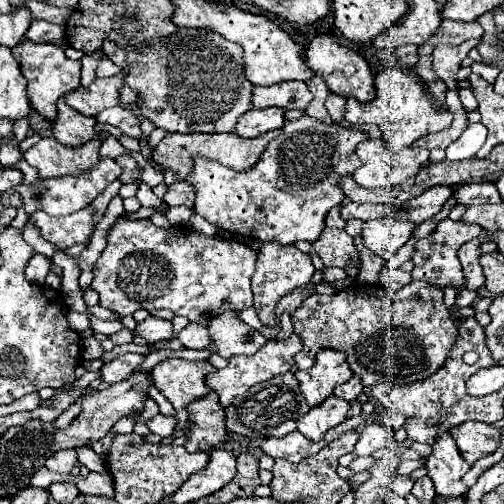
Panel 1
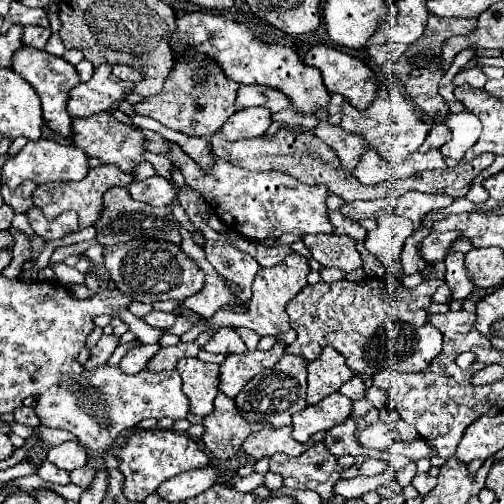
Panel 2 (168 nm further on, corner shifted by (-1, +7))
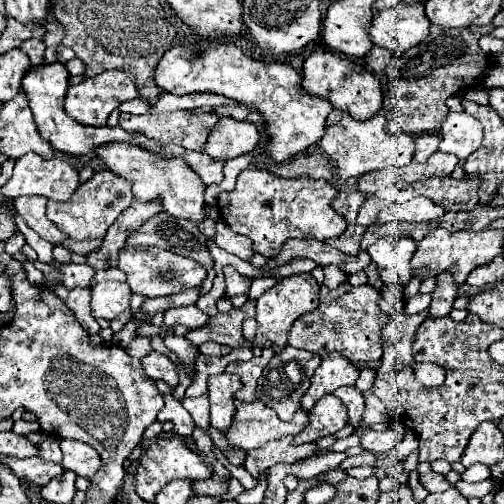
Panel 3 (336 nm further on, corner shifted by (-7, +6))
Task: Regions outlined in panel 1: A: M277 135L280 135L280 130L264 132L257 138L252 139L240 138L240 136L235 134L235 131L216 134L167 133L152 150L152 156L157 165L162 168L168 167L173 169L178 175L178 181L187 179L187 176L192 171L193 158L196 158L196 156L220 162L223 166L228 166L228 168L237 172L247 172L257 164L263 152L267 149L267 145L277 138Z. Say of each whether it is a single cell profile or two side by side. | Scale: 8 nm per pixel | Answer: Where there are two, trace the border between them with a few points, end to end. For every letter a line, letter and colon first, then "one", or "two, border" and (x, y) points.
A: one

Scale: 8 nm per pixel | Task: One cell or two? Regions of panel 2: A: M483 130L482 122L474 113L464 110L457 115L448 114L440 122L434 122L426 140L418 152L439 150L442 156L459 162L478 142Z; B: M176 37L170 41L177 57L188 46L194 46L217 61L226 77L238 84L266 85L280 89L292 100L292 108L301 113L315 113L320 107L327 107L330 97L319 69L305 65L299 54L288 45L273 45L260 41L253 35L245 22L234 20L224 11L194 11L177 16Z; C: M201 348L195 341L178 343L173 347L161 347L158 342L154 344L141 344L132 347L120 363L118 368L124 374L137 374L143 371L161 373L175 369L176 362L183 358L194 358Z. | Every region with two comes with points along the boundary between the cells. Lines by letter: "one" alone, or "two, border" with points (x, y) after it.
A: two, border (444, 119), (449, 129), (450, 137), (439, 149)
B: one
C: two, border (161, 348), (146, 363), (144, 370)

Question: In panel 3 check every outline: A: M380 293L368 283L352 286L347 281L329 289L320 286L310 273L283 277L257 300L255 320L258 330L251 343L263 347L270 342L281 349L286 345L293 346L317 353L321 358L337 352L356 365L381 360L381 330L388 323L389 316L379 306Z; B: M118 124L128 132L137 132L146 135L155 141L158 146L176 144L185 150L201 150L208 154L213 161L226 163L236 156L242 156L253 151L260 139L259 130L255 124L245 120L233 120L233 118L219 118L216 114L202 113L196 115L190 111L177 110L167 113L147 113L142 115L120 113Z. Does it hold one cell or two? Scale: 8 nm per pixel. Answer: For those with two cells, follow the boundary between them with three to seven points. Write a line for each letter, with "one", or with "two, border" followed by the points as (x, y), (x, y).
A: two, border (321, 286), (318, 292), (318, 305), (300, 315), (292, 323), (286, 334), (287, 344)
B: two, border (219, 118), (209, 131), (203, 145), (203, 150)

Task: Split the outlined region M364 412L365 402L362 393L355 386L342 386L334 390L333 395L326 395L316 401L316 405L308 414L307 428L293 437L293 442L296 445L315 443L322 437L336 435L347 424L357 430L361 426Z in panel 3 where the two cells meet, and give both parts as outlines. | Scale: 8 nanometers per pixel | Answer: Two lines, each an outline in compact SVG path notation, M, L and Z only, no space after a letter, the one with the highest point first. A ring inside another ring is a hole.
M342 386L334 390L333 396L341 400L345 406L347 424L357 430L361 426L365 412L365 402L361 392L355 386Z
M326 395L316 401L308 414L309 424L305 430L293 437L296 445L315 443L322 437L336 435L347 425L345 406L333 395Z

